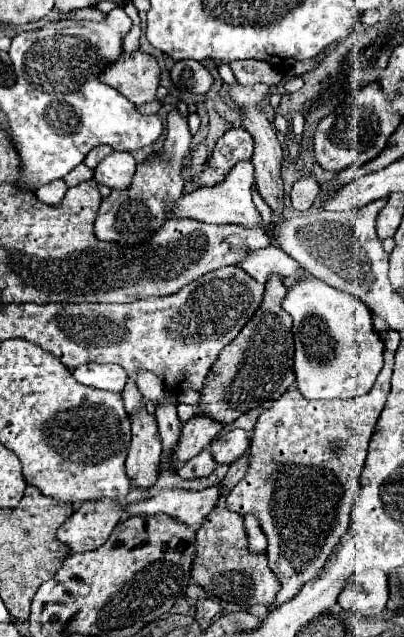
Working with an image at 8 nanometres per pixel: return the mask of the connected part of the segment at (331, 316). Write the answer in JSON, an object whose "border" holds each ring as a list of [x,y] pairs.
{"border":[[[309,276],[289,288],[283,308],[293,318],[295,376],[305,398],[357,398],[373,388],[383,366],[383,340],[373,330],[371,310],[361,298]]]}

